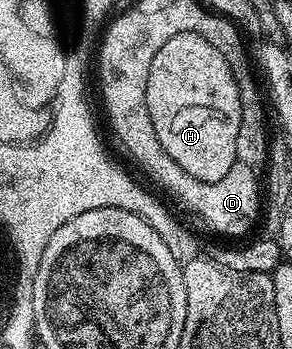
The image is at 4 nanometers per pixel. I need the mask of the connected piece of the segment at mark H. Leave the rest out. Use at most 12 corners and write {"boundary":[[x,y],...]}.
{"boundary":[[199,34],[145,80],[163,150],[191,178],[238,163],[239,86]]}

